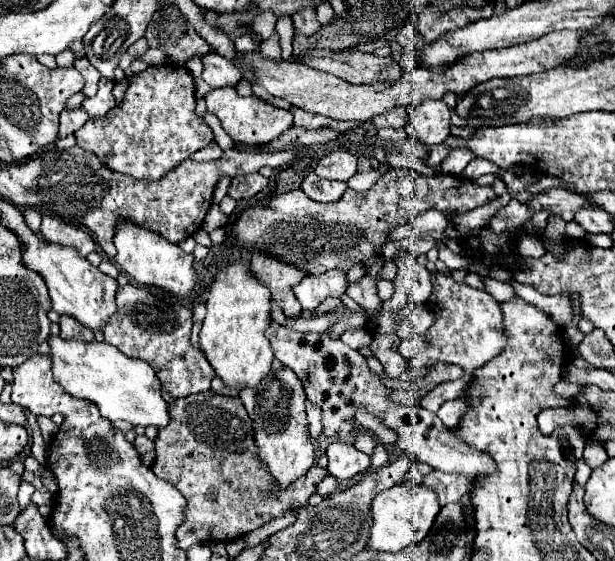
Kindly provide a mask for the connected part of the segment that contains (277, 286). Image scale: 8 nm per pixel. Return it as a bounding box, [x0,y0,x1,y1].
[251,251,305,319]

